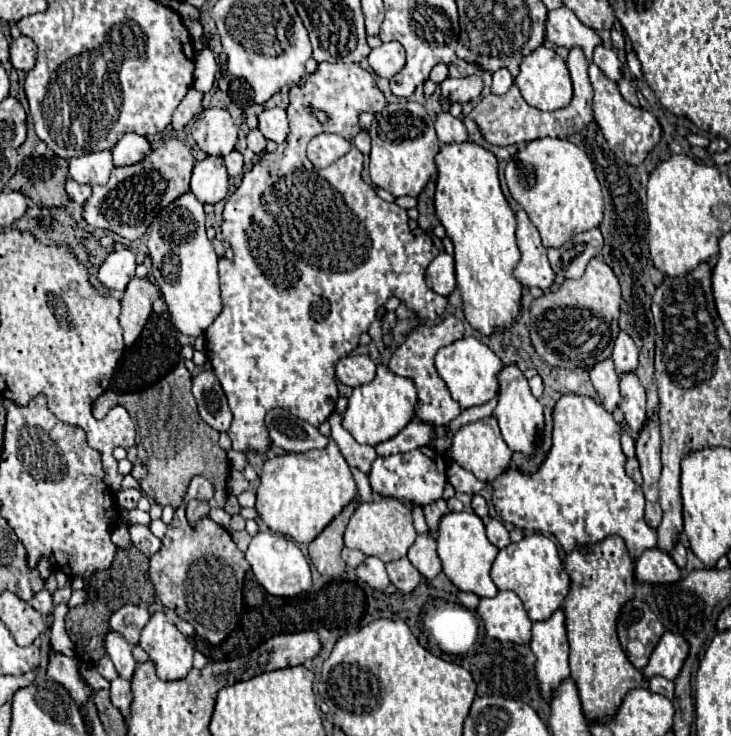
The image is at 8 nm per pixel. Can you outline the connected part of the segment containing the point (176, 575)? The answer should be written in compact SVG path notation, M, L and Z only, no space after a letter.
M185 504L175 510L175 516L163 538L163 546L151 556L149 578L161 604L175 610L187 620L199 636L211 644L219 644L235 630L243 610L243 580L249 570L243 552L235 546L229 532L205 518L193 530L185 520Z

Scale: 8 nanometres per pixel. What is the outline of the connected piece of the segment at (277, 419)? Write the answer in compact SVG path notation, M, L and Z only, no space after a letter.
M283 408L269 410L265 424L273 446L283 448L285 452L307 452L313 448L325 448L329 444L329 440L321 436L315 426L299 420Z

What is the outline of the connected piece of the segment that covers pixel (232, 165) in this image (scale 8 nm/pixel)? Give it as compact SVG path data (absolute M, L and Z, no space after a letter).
M237 150L229 152L229 154L225 156L225 166L227 166L227 174L229 174L231 178L243 174L243 156L241 156Z

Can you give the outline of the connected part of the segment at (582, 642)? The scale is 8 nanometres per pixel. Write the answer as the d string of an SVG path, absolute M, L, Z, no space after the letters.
M613 534L595 548L575 548L565 558L571 578L571 590L565 598L565 626L571 646L569 666L571 680L577 684L587 720L611 718L631 688L643 684L643 674L625 658L617 638L617 616L625 602L633 598L635 576L633 560L621 536Z

